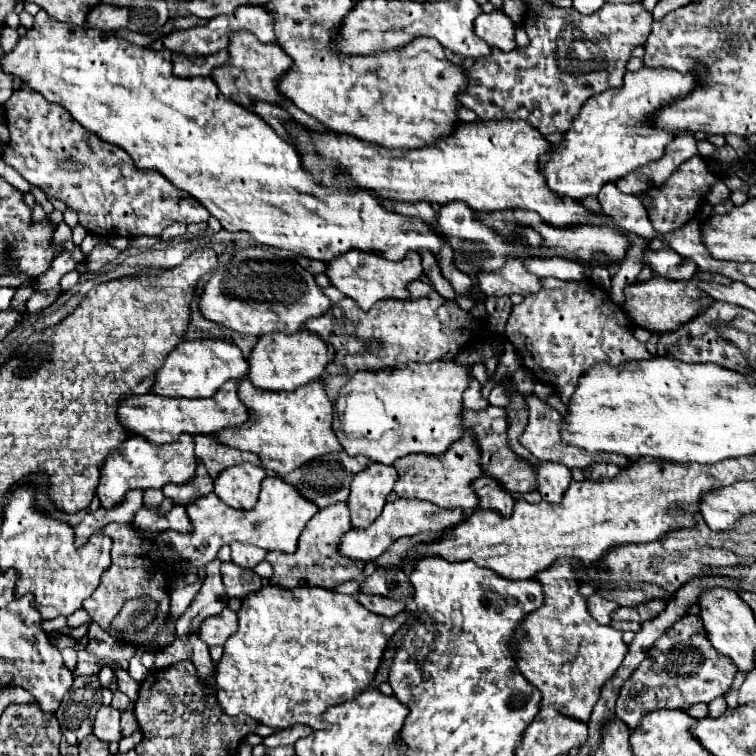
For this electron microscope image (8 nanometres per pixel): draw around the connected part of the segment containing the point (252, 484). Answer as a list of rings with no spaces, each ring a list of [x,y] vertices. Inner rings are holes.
[[[240,464],[224,470],[214,480],[214,494],[232,508],[250,510],[258,502],[260,482],[266,478],[262,466]]]

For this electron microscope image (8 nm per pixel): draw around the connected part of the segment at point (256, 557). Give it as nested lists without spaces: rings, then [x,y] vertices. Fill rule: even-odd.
[[[230,544],[230,548],[232,548],[232,562],[242,568],[254,568],[258,562],[266,558],[266,552],[262,552],[262,548],[246,544]]]

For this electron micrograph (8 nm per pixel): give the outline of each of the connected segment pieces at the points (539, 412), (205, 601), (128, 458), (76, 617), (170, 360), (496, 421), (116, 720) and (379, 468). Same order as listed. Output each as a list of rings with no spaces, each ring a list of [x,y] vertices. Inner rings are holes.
[[[530,396],[526,400],[528,404],[528,426],[524,430],[524,434],[520,436],[520,444],[524,448],[528,448],[540,462],[560,462],[568,468],[590,468],[596,462],[612,462],[618,468],[626,468],[626,464],[630,464],[630,460],[626,460],[626,456],[618,456],[618,454],[606,454],[606,452],[582,452],[582,448],[574,448],[572,444],[566,444],[560,436],[560,428],[562,428],[562,414],[558,410],[552,410],[548,404],[544,404],[542,400],[538,400],[536,396]]]
[[[214,558],[206,566],[206,580],[204,580],[200,592],[196,594],[190,608],[176,620],[176,636],[178,638],[184,638],[188,632],[198,632],[200,622],[204,618],[216,616],[226,608],[228,596],[224,592],[220,566],[222,566],[220,558]]]
[[[182,434],[172,444],[150,444],[144,436],[130,436],[124,444],[124,448],[114,450],[104,468],[102,478],[96,488],[96,494],[102,502],[102,508],[114,508],[122,502],[128,490],[140,488],[162,488],[164,484],[186,484],[194,478],[194,468],[198,466],[198,458],[194,456],[194,438],[190,434]]]
[[[84,608],[77,610],[67,618],[67,625],[72,628],[77,628],[82,624],[90,624],[90,623],[91,623],[90,617],[88,616],[88,613],[84,610]]]
[[[190,340],[180,342],[164,360],[154,380],[154,394],[168,398],[206,398],[228,380],[242,380],[248,372],[248,362],[240,348],[224,340]]]
[[[488,406],[486,410],[480,410],[480,412],[466,410],[466,412],[462,412],[462,418],[464,418],[464,426],[472,426],[476,432],[480,452],[482,452],[482,468],[486,474],[500,480],[502,486],[510,492],[532,492],[538,488],[538,466],[534,466],[528,460],[524,460],[522,456],[518,456],[508,444],[508,426],[510,426],[508,422],[510,420],[508,420],[506,408]]]
[[[102,706],[96,714],[94,720],[94,734],[102,742],[120,742],[122,732],[120,732],[120,712],[114,710],[112,706]]]
[[[372,462],[366,470],[358,472],[350,484],[350,520],[354,528],[370,526],[382,512],[388,494],[394,488],[398,472],[392,466]]]

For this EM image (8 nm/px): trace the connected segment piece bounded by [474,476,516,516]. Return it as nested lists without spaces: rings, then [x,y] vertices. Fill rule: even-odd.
[[[488,476],[474,480],[474,490],[480,498],[480,508],[498,510],[502,516],[510,516],[510,512],[514,510],[514,496],[510,496],[510,492],[502,492],[502,488],[498,488],[498,484],[494,484],[494,480],[490,480]]]

